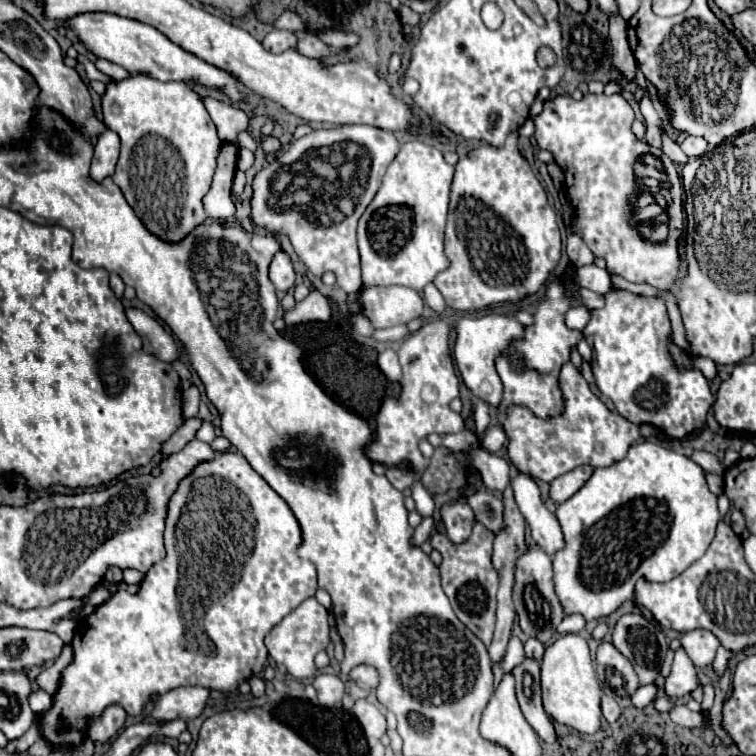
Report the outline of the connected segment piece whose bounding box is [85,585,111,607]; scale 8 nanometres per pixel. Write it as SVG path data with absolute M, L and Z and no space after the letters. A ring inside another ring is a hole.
M99 585L99 587L95 587L95 589L93 589L93 593L87 597L87 601L85 601L85 603L99 607L103 601L107 601L107 599L109 599L109 595L111 595L111 593L109 593L103 585Z

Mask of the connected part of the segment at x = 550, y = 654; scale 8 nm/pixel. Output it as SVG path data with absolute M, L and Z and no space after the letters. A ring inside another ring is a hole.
M575 633L561 635L561 637L557 637L555 643L551 643L545 649L545 655L543 655L543 661L541 661L541 689L543 689L543 707L551 715L553 721L569 725L575 731L589 733L589 735L599 729L599 725L601 725L599 701L601 701L603 691L601 691L599 679L597 679L595 669L593 669L593 661L591 661L591 655L589 655L589 645L581 635L575 635Z

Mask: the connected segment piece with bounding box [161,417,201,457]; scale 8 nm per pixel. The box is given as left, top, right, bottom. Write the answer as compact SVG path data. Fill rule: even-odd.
M193 417L193 419L185 419L185 423L163 443L161 447L161 457L169 457L177 451L181 451L193 437L195 437L195 431L201 427L201 419Z

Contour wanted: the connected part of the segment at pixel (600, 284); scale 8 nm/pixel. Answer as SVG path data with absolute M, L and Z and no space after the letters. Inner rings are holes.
M595 263L579 267L577 269L577 281L579 281L581 287L587 287L587 289L591 289L595 293L601 293L601 295L613 289L609 273L605 269L599 269Z

